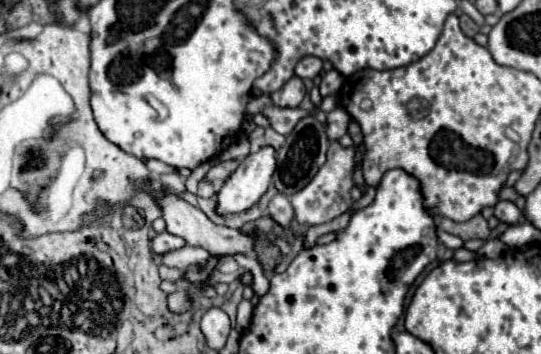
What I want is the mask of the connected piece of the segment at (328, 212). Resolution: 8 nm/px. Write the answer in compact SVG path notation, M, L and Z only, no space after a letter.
M331 142L327 152L327 162L319 168L315 178L297 194L293 194L291 204L295 208L295 218L301 224L325 224L333 218L345 214L353 206L351 190L353 190L353 168L355 168L355 146L343 148L339 142Z

